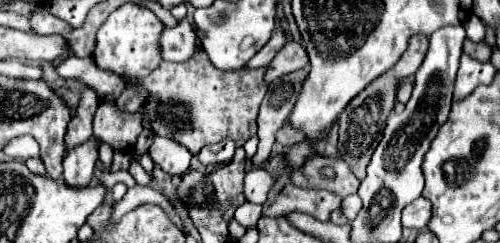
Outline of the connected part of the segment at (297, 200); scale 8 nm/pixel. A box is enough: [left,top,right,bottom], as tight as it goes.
[262,174,342,222]

